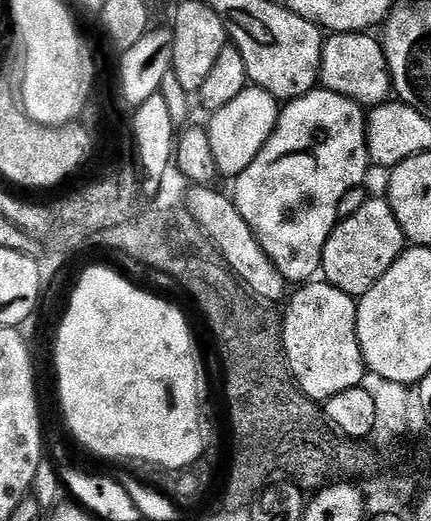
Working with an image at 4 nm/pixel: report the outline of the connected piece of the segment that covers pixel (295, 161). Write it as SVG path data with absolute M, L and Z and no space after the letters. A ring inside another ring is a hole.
M323 88L312 90L301 98L293 98L280 111L270 140L254 156L254 164L246 172L235 175L234 201L242 220L250 224L258 244L282 272L290 284L311 282L321 273L323 248L338 223L338 202L346 192L365 185L364 177L370 171L368 161L368 119L365 107L338 92Z

